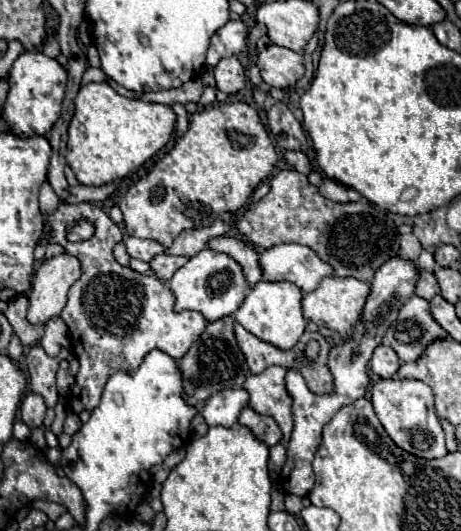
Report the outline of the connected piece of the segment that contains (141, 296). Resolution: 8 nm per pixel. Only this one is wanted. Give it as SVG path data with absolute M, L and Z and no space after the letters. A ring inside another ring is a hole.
M78 203L58 207L52 215L46 217L52 227L52 243L60 243L66 253L74 255L82 263L82 277L70 287L68 303L62 309L60 317L68 325L72 351L80 361L80 371L76 383L70 391L70 409L74 413L92 411L102 395L106 381L116 371L134 371L140 367L146 353L160 349L174 359L182 359L190 345L202 335L208 321L202 313L194 311L174 311L174 293L170 287L152 277L122 267L114 255L112 247L122 241L120 227L96 205ZM86 219L94 225L94 237L72 243L66 237L66 229L76 221Z

